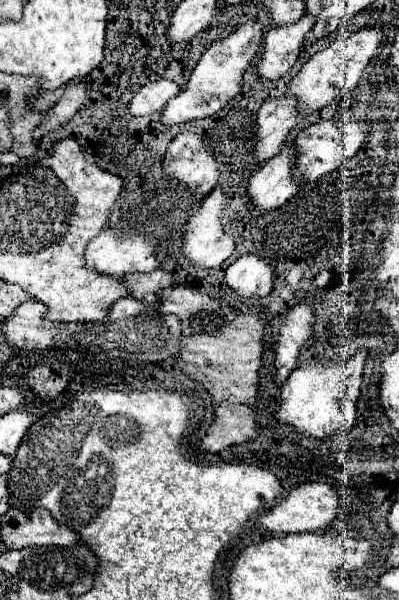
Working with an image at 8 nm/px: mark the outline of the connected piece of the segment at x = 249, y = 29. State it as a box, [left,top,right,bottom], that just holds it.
[161,20,265,126]

